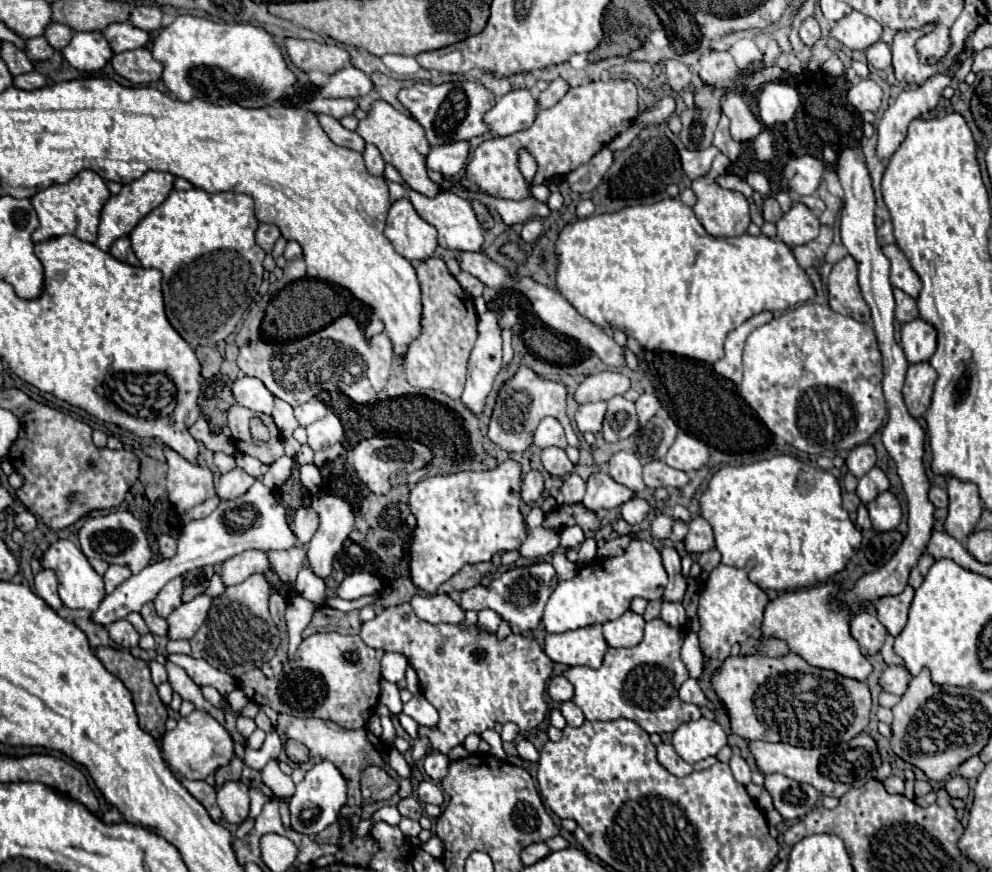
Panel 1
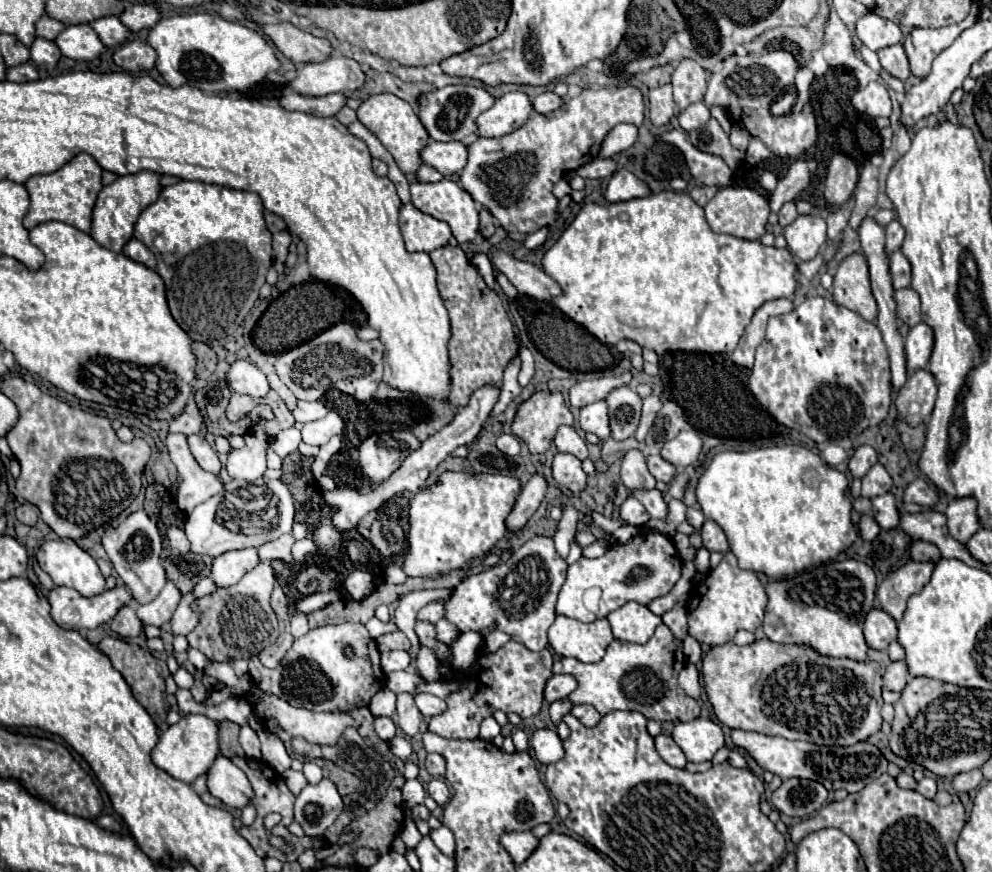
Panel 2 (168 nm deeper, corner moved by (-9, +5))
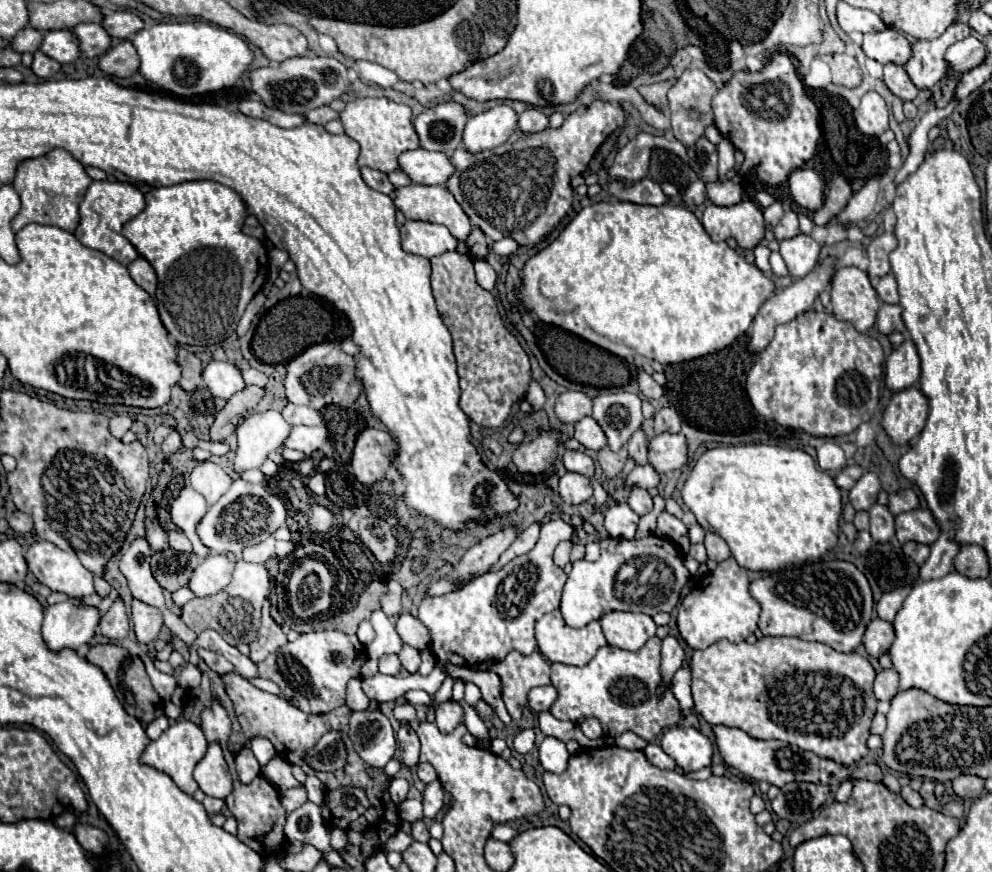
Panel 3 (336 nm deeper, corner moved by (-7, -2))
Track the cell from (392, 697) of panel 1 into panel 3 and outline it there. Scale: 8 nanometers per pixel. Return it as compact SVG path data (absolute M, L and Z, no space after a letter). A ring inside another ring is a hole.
M402 724L398 730L398 746L400 746L400 760L404 766L414 768L418 764L418 754L420 754L420 742L414 730L410 730L410 724Z

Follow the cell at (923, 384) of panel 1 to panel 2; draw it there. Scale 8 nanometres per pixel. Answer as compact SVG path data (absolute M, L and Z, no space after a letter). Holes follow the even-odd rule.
M918 369L908 377L906 385L900 389L896 407L910 425L918 425L930 417L934 401L936 401L934 375L926 369ZM912 403L916 403L916 409L912 409Z

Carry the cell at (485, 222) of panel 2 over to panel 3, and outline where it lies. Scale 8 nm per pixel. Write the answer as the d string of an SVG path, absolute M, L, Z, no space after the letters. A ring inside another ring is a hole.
M472 228L470 236L466 240L466 246L468 246L468 256L474 260L480 260L488 254L488 244L486 244L486 238L480 232L480 228Z

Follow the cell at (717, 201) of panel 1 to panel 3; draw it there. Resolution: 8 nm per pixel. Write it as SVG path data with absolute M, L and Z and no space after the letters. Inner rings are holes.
M742 200L734 206L708 204L704 208L702 226L714 242L734 238L740 248L754 248L766 232L762 210L750 200Z

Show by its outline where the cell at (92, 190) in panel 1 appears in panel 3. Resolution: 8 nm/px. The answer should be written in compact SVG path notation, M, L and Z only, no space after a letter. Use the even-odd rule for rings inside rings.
M54 148L48 154L38 158L22 160L16 168L16 176L12 182L22 202L20 212L12 220L12 230L18 232L26 224L36 222L36 224L50 224L50 226L58 226L62 230L74 232L80 222L78 204L90 184L92 184L92 178L86 174L84 166L62 148Z

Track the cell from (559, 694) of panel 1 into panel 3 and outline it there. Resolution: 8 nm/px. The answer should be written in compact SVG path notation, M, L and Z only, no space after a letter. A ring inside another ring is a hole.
M538 686L538 688L532 688L528 692L528 706L534 710L534 712L542 712L542 710L548 710L556 700L556 688L554 686Z

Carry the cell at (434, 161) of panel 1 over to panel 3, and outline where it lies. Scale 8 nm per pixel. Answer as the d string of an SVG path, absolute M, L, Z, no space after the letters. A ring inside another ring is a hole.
M424 148L402 152L398 156L398 166L412 184L444 184L454 172L446 154L428 152Z

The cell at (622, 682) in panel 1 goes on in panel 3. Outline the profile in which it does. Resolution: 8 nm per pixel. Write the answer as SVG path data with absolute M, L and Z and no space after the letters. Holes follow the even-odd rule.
M654 636L636 652L602 646L582 668L554 662L552 684L558 690L558 698L550 706L550 714L574 724L580 724L586 718L598 718L604 734L610 738L630 730L646 742L652 742L662 728L674 726L680 720L680 706L672 692L668 690L664 698L656 696L660 684L660 644L660 638Z

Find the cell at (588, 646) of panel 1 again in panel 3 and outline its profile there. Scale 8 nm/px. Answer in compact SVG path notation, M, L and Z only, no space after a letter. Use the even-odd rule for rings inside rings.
M554 610L550 614L544 614L538 622L536 622L536 642L538 642L538 650L542 652L542 656L550 662L562 662L562 664L572 664L572 666L584 666L592 660L592 656L596 654L598 648L606 646L606 638L602 634L600 622L590 622L584 628L570 628L560 610Z

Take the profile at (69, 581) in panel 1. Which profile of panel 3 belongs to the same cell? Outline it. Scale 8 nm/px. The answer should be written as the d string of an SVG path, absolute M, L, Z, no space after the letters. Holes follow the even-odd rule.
M36 540L24 554L30 572L52 592L64 592L72 598L94 594L94 576L86 570L76 554L60 550L56 544Z

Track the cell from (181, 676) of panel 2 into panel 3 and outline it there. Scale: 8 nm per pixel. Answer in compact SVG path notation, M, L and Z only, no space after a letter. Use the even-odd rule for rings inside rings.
M144 656L144 666L146 666L146 672L152 680L152 686L154 690L160 694L162 700L170 700L172 692L176 690L176 678L174 676L168 676L168 674L162 674L158 668L154 668L154 662L150 656Z

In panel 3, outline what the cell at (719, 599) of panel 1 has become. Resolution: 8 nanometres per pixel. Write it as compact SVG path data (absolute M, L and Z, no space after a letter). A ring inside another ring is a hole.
M728 558L710 572L704 582L690 590L690 594L678 606L676 628L678 636L690 648L708 648L710 644L728 638L730 642L744 642L758 628L760 604L748 592L748 574L734 558Z

